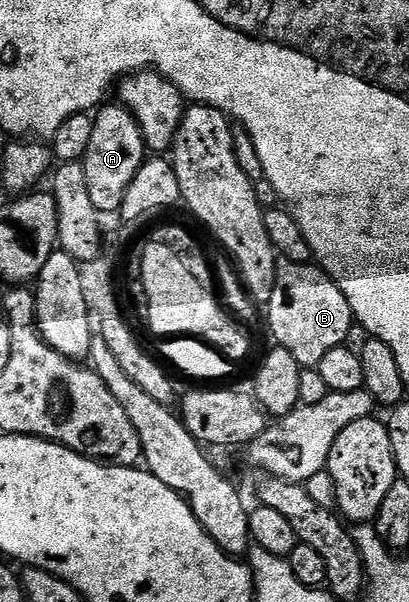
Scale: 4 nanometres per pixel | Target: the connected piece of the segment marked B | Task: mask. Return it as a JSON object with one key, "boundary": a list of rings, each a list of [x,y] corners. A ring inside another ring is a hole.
{"boundary":[[[283,263],[275,270],[273,295],[265,306],[267,325],[275,336],[274,344],[289,351],[300,367],[317,367],[333,347],[344,344],[353,324],[351,308],[345,295],[318,264]]]}

